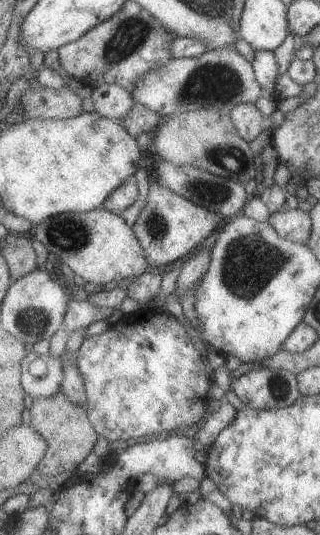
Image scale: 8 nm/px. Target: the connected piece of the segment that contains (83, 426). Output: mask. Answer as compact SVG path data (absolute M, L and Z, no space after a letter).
M62 392L51 398L33 398L29 408L31 428L46 442L46 451L36 464L38 474L45 477L58 475L62 471L77 470L79 463L92 452L97 433L90 425L87 413L81 407L71 404Z

